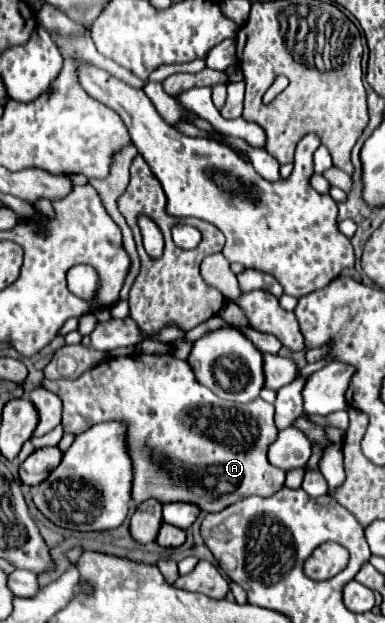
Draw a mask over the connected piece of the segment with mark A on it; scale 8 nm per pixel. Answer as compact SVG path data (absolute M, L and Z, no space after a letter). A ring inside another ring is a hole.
M133 353L127 357L109 359L79 379L45 379L45 389L51 389L63 399L63 427L65 433L79 435L91 425L103 421L125 421L129 427L129 451L133 457L133 501L141 503L157 497L161 503L189 501L207 513L217 513L231 503L251 495L269 497L285 483L285 471L267 461L267 447L277 439L273 421L275 409L263 399L245 405L225 405L209 389L197 383L189 363L171 355L145 355Z

